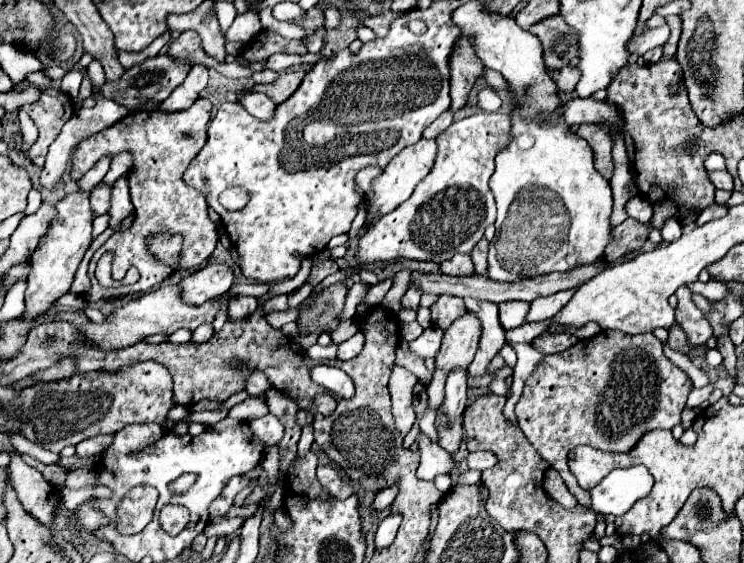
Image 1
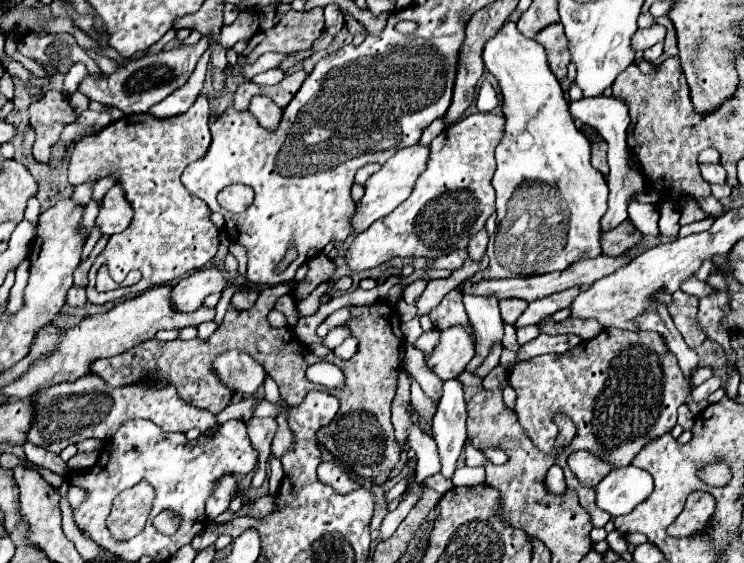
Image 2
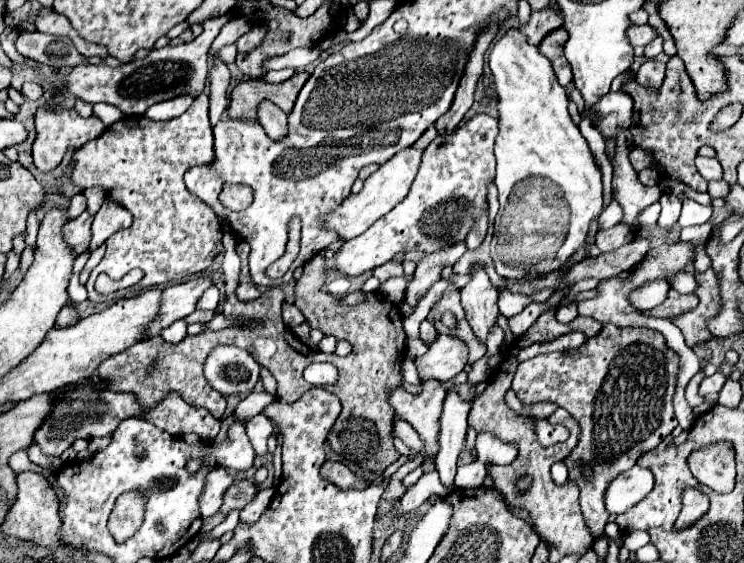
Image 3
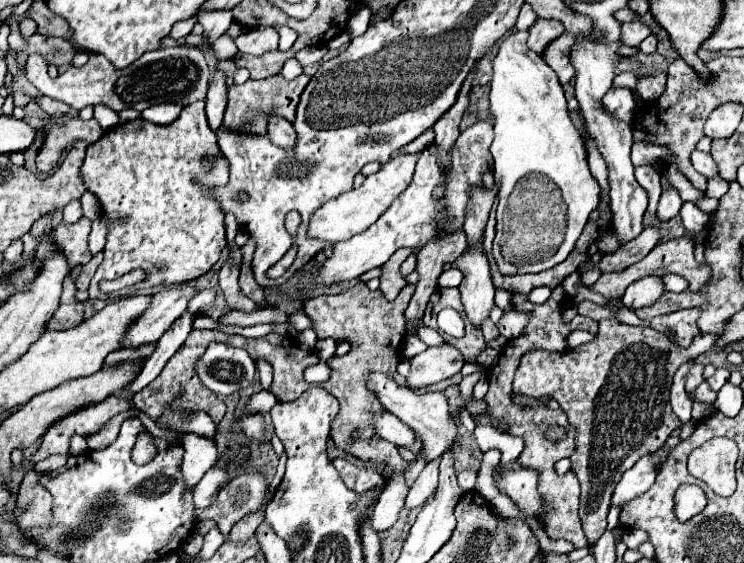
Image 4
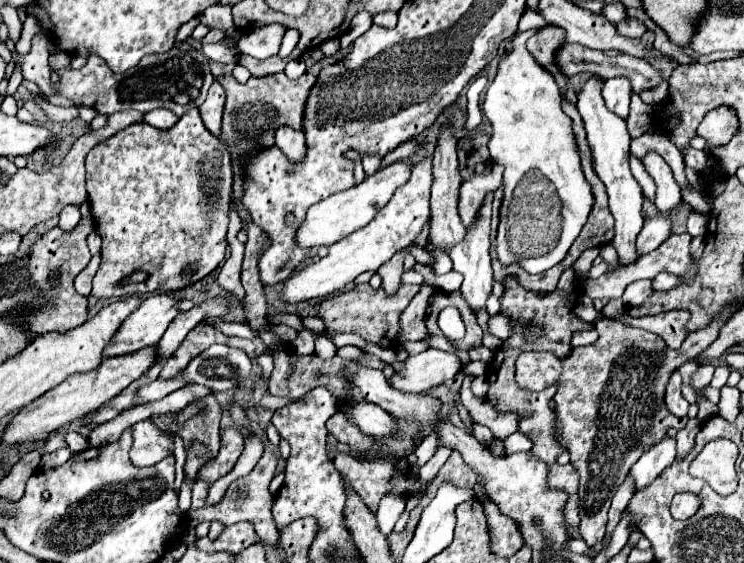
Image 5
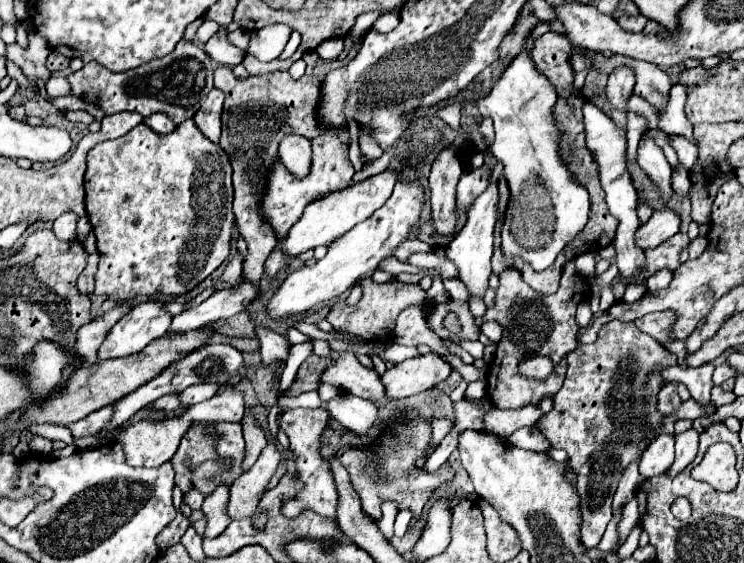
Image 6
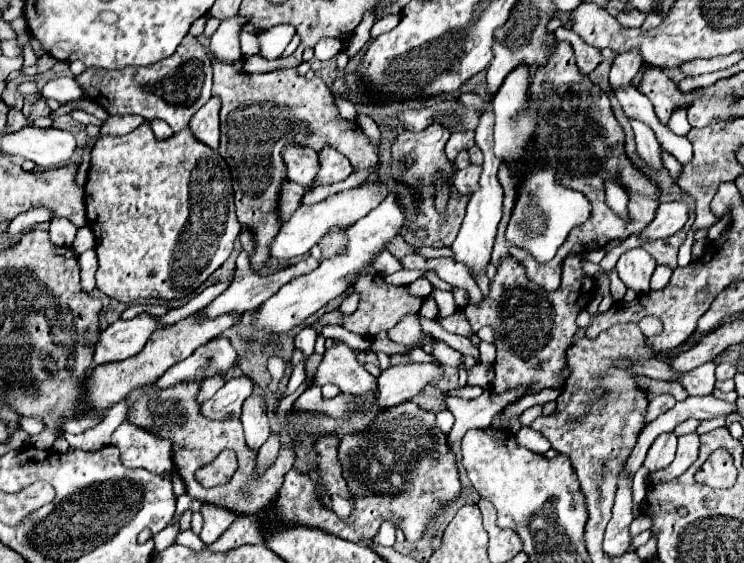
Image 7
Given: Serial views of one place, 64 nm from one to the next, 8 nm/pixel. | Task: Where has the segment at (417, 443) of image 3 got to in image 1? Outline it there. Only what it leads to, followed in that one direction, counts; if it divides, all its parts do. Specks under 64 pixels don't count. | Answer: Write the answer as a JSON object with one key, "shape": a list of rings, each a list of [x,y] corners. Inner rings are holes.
{"shape":[[[418,434],[418,446],[420,446],[420,466],[418,476],[422,480],[434,480],[438,474],[456,474],[458,472],[458,464],[454,462],[454,458],[438,444],[432,444],[428,436]]]}

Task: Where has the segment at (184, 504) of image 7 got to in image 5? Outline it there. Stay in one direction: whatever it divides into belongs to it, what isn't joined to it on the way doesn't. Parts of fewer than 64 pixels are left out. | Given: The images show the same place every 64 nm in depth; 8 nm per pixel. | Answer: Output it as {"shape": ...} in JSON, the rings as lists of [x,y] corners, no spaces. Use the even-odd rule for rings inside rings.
{"shape":[[[200,480],[194,484],[192,488],[192,508],[202,508],[206,506],[206,498],[208,498],[208,490],[210,490],[210,484]]]}

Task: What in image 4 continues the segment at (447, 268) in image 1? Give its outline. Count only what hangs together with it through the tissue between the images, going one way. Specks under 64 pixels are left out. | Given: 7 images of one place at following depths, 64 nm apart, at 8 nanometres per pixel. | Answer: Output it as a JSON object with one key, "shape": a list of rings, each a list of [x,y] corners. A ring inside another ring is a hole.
{"shape":[[[456,232],[456,236],[444,236],[444,240],[436,240],[436,244],[426,244],[418,252],[416,272],[420,276],[416,290],[406,308],[406,320],[414,320],[420,324],[420,316],[426,310],[428,298],[438,286],[438,276],[444,272],[444,264],[454,264],[454,260],[466,250],[464,232]]]}

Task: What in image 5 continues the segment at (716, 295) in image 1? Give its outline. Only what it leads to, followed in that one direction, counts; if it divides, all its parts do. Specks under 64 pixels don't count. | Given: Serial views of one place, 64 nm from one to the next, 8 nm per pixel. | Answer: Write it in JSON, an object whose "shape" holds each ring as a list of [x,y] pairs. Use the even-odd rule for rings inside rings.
{"shape":[[[662,272],[654,278],[654,288],[656,290],[672,290],[680,284],[680,278],[674,276],[674,274],[668,274],[668,272]]]}

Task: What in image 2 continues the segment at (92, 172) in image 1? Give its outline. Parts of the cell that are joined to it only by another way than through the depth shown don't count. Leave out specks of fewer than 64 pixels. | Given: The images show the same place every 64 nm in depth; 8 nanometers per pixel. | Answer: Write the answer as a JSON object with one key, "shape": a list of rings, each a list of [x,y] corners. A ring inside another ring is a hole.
{"shape":[[[94,180],[94,182],[86,182],[86,184],[76,186],[76,188],[74,188],[74,196],[72,196],[74,202],[86,206],[86,202],[92,198],[92,188],[94,188],[94,184],[96,184],[96,180]]]}

